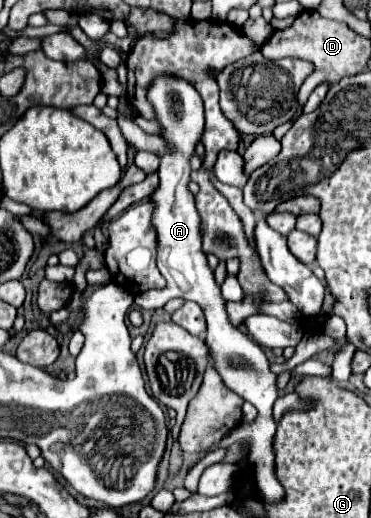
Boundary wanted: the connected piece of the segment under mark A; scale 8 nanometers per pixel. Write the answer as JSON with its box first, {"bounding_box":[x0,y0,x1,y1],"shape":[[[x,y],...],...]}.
{"bounding_box":[134,77,284,501],"shape":[[[156,77],[150,85],[148,99],[154,105],[158,123],[164,129],[164,139],[170,141],[170,155],[164,155],[160,161],[160,185],[152,193],[152,201],[156,203],[152,223],[158,233],[158,269],[168,281],[168,285],[162,290],[148,290],[134,297],[134,303],[142,309],[160,309],[170,299],[182,297],[192,299],[202,305],[208,321],[208,333],[206,333],[206,345],[212,351],[214,369],[218,369],[218,375],[222,377],[224,385],[228,385],[230,391],[238,393],[244,401],[250,401],[258,409],[258,417],[252,423],[242,421],[236,429],[232,429],[218,445],[214,447],[228,447],[223,462],[238,463],[243,458],[242,447],[239,444],[250,445],[250,463],[256,473],[256,485],[262,493],[264,501],[280,501],[284,497],[284,489],[274,477],[274,453],[272,453],[272,437],[276,431],[276,423],[272,421],[272,405],[278,399],[278,375],[270,371],[270,363],[262,351],[262,347],[256,345],[248,335],[244,335],[238,327],[232,327],[228,323],[228,315],[224,309],[224,299],[220,297],[220,287],[214,281],[214,273],[208,269],[206,255],[202,253],[200,243],[200,217],[194,207],[194,195],[188,191],[186,183],[190,181],[190,155],[194,153],[196,143],[200,141],[202,129],[204,129],[204,115],[202,115],[202,99],[196,93],[196,89],[174,77]]]}

